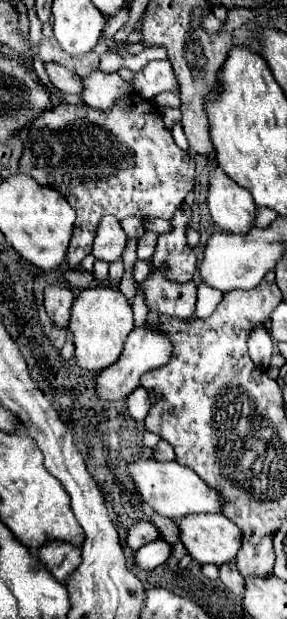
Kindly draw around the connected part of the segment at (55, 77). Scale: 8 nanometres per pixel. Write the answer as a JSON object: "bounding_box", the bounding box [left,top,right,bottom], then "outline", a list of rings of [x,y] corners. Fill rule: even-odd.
{"bounding_box":[45,64,83,94],"outline":[[[47,64],[45,70],[47,70],[51,82],[65,94],[81,94],[83,92],[83,78],[75,72],[71,72],[69,68],[59,66],[59,64]]]}

